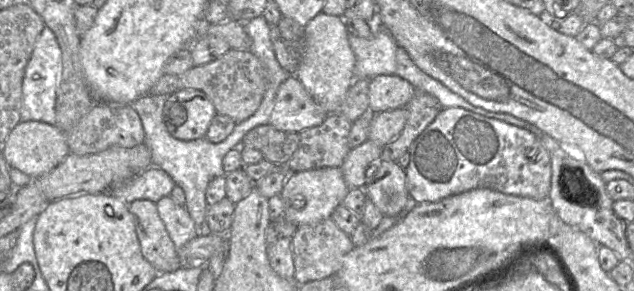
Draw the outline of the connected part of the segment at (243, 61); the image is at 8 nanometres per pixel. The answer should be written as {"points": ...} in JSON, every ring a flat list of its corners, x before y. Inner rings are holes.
{"points":[[230,49,217,60,194,66,178,76,180,89,196,89,204,92,212,101,217,114,229,116,237,123,256,112,266,92,266,70,249,50]]}

